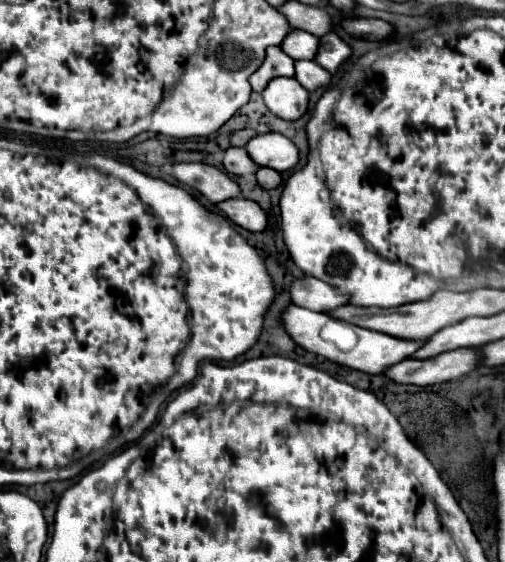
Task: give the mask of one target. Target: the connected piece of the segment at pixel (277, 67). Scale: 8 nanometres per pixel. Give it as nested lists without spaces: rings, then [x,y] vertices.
[[[270,46],[266,50],[266,60],[262,66],[250,76],[250,84],[254,92],[262,92],[266,84],[276,78],[276,76],[294,76],[294,60],[280,48],[280,46]]]

